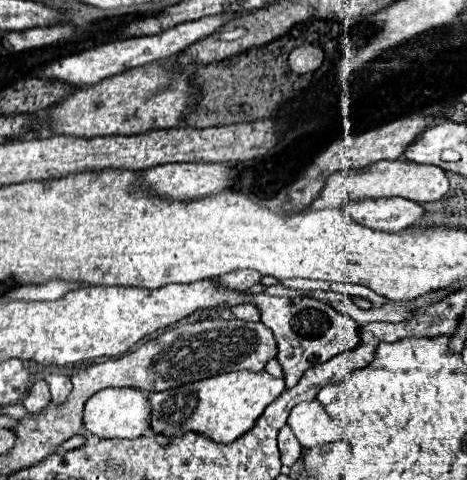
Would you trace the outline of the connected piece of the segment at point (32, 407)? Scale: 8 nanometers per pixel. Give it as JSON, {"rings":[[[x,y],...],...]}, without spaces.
{"rings":[[[38,379],[32,383],[32,387],[26,393],[26,399],[22,399],[22,405],[30,411],[30,413],[38,413],[40,409],[44,409],[50,403],[50,391],[46,381]]]}

